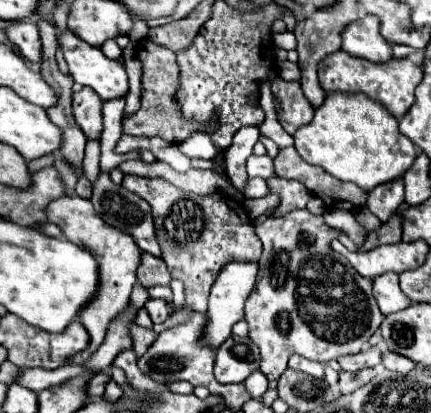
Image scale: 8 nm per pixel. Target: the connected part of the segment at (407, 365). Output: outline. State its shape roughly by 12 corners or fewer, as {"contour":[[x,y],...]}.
{"contour":[[383,353],[383,365],[389,371],[409,373],[415,367],[411,359]]}

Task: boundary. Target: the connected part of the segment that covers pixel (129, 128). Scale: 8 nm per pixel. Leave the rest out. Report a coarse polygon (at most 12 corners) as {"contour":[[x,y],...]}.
{"contour":[[151,39],[137,43],[143,65],[139,111],[123,133],[181,143],[213,131],[179,117],[175,53]]}

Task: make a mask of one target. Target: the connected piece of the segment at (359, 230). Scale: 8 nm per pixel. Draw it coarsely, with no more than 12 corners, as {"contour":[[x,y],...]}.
{"contour":[[325,211],[329,227],[347,231],[361,245],[365,229],[351,211]]}

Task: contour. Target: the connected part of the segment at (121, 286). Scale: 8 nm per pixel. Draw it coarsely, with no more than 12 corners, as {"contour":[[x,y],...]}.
{"contour":[[55,199],[47,219],[99,265],[93,299],[79,311],[91,341],[85,365],[109,323],[127,309],[141,251],[89,199]]}

